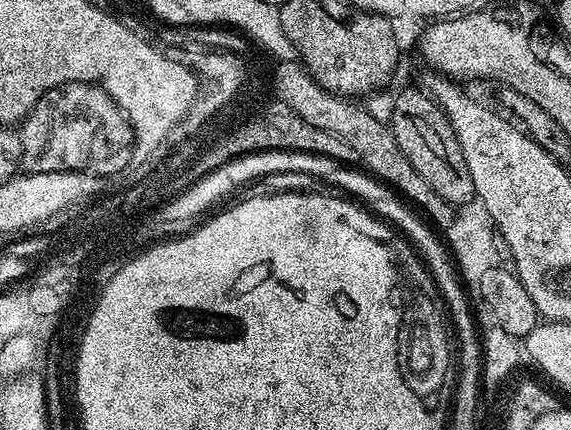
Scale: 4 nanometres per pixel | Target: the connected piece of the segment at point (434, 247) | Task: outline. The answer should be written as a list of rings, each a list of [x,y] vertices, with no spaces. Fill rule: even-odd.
[[[376,177],[369,181],[369,190],[365,190],[363,202],[367,203],[368,209],[374,215],[393,225],[418,250],[432,279],[437,286],[445,288],[444,292],[447,292],[447,296],[451,297],[449,301],[449,318],[454,328],[455,336],[467,336],[467,340],[479,340],[474,337],[473,323],[469,310],[470,303],[468,299],[464,299],[466,289],[460,280],[459,272],[450,251],[444,241],[438,236],[438,233],[406,201],[403,201],[393,188]]]

